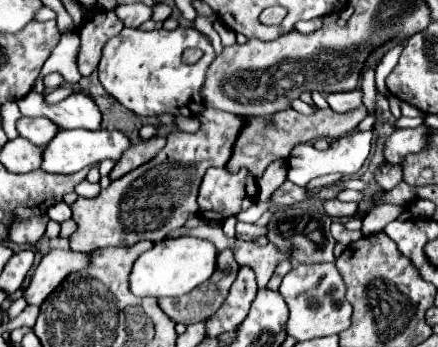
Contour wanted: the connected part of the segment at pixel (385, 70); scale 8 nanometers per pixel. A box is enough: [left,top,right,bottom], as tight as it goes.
[375,42,404,97]

